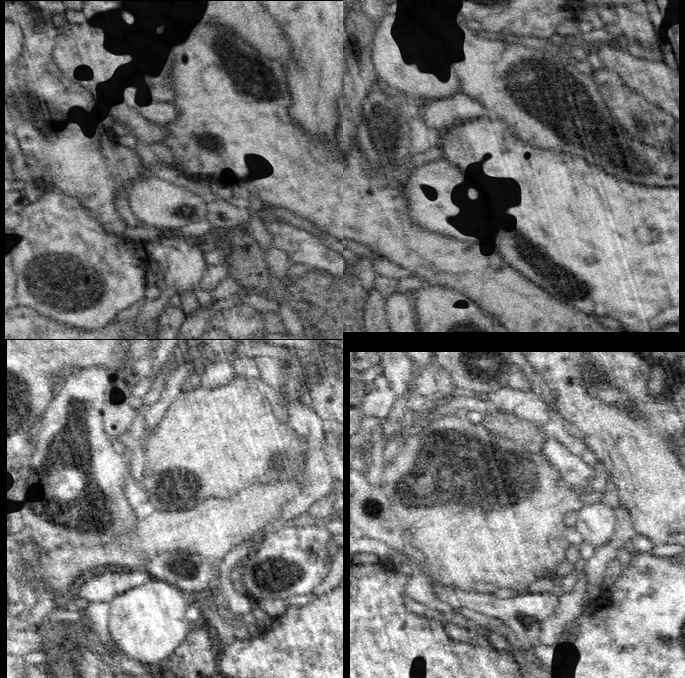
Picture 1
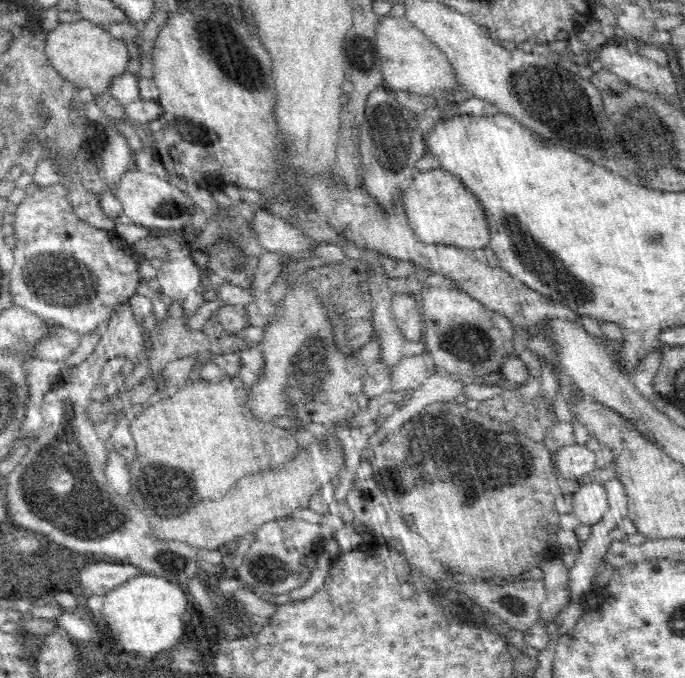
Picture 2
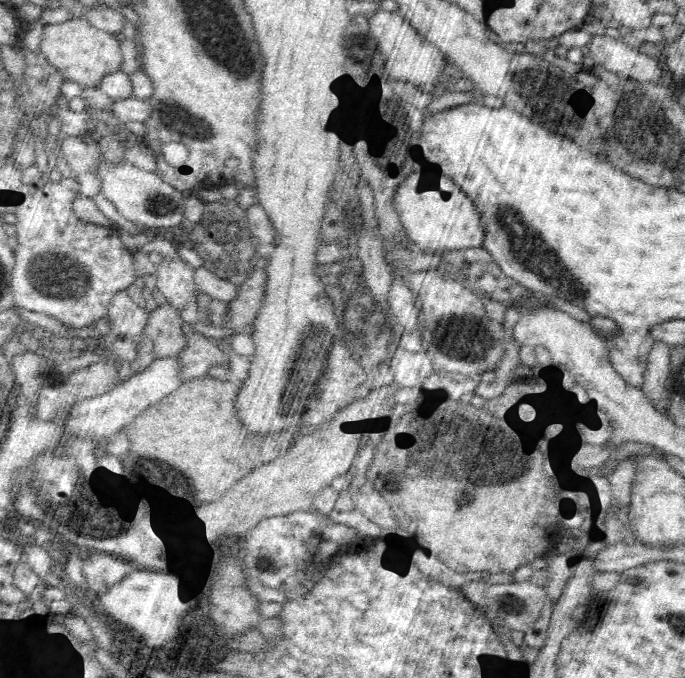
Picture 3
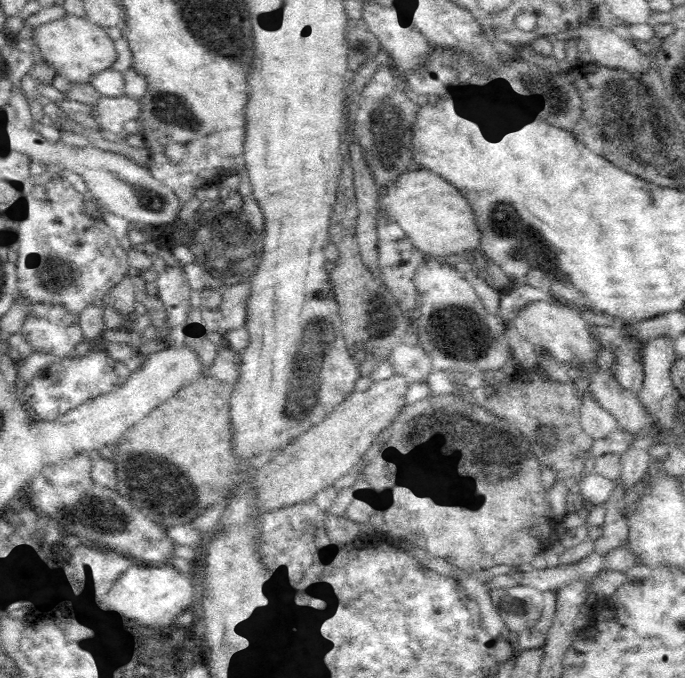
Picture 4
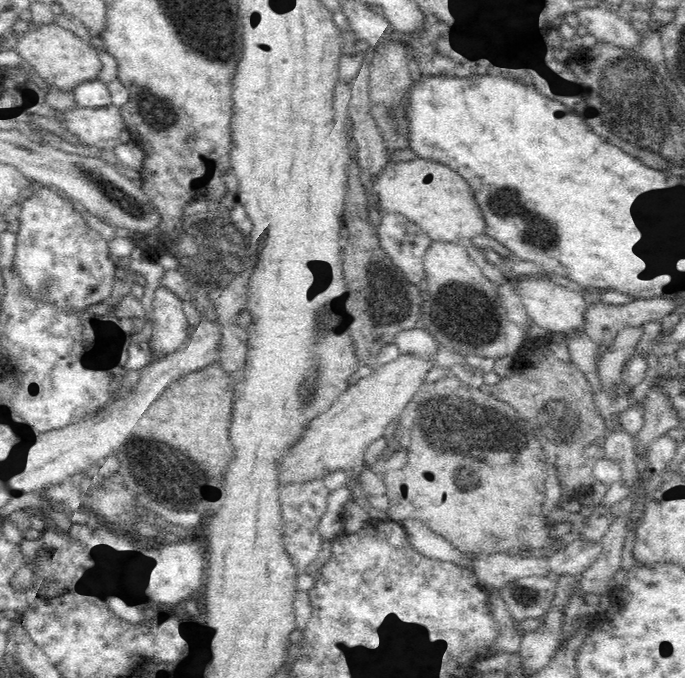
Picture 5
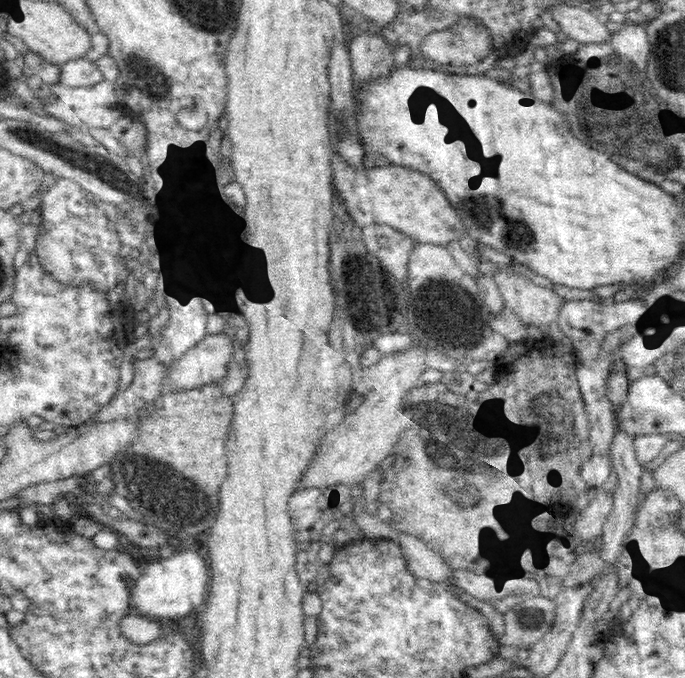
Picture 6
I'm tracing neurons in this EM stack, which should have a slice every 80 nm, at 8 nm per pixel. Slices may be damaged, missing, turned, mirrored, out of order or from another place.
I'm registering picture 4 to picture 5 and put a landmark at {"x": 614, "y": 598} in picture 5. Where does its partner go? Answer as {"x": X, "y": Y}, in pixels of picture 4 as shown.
{"x": 606, "y": 611}

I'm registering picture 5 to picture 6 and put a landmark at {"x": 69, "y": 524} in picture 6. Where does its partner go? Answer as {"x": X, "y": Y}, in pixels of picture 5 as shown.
{"x": 52, "y": 529}

